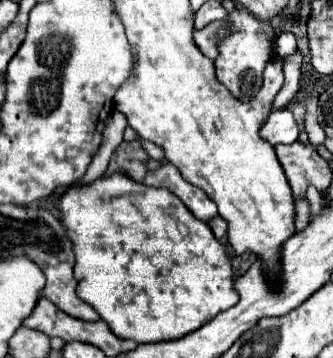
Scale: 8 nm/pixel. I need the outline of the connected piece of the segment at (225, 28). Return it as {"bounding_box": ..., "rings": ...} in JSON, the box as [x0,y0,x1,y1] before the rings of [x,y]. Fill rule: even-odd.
{"bounding_box":[194,21,230,59],"rings":[[[212,21],[206,27],[194,31],[194,41],[206,57],[216,59],[218,57],[218,41],[228,37],[228,33],[230,33],[228,21]]]}

